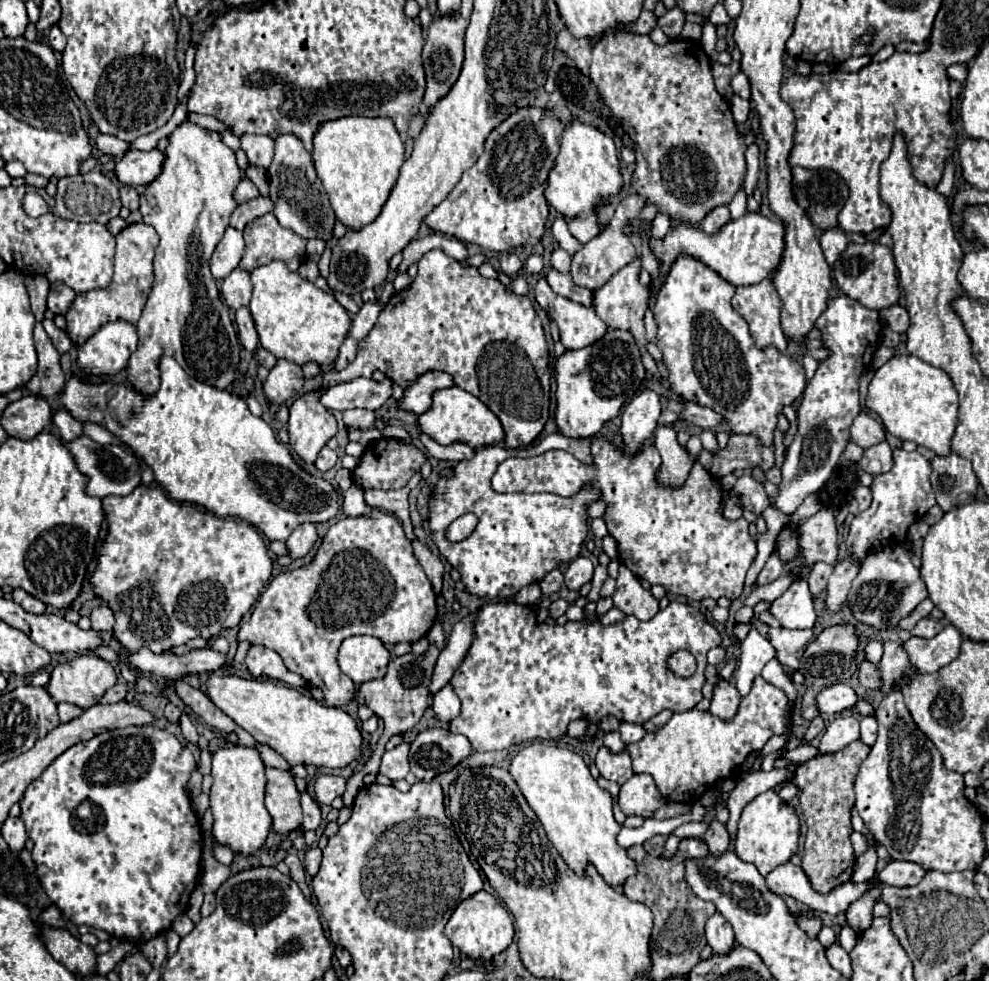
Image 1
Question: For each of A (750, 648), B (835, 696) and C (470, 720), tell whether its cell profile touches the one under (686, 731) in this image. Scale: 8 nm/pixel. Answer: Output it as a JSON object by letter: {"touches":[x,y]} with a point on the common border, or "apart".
{"A":{"touches":[752,685]},"B":"apart","C":{"touches":[684,711]}}

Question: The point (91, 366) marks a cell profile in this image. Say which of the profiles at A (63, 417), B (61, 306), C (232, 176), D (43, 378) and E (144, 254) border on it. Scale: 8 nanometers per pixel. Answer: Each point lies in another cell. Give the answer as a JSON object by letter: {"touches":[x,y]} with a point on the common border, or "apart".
{"A":"apart","B":"apart","C":{"touches":[136,347]},"D":"apart","E":{"touches":[104,324]}}

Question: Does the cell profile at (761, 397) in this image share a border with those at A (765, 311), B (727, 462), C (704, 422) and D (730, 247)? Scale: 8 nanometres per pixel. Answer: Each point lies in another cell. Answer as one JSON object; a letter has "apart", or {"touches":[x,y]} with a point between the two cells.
{"A":{"touches":[748,327]},"B":{"touches":[754,436]},"C":{"touches":[708,408]},"D":{"touches":[670,271]}}

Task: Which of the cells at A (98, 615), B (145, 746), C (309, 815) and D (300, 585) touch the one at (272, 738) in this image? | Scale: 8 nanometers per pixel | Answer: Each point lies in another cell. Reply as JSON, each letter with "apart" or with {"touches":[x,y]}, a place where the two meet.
{"A":"apart","B":"apart","C":"apart","D":{"touches":[330,706]}}

